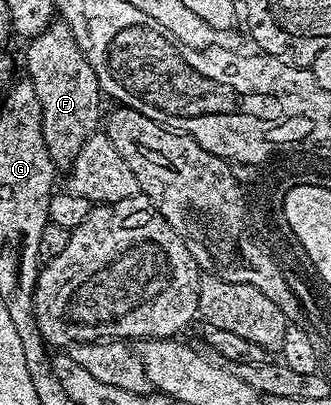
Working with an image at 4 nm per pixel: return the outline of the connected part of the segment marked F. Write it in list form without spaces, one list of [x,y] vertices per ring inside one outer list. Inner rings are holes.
[[[57,19],[38,37],[28,42],[29,50],[25,53],[25,65],[29,68],[28,76],[39,95],[39,107],[43,115],[43,143],[51,155],[54,166],[68,167],[79,155],[83,143],[98,132],[103,121],[101,84],[91,71],[91,63],[75,43],[71,27]],[[98,124],[98,125],[97,125]]]

